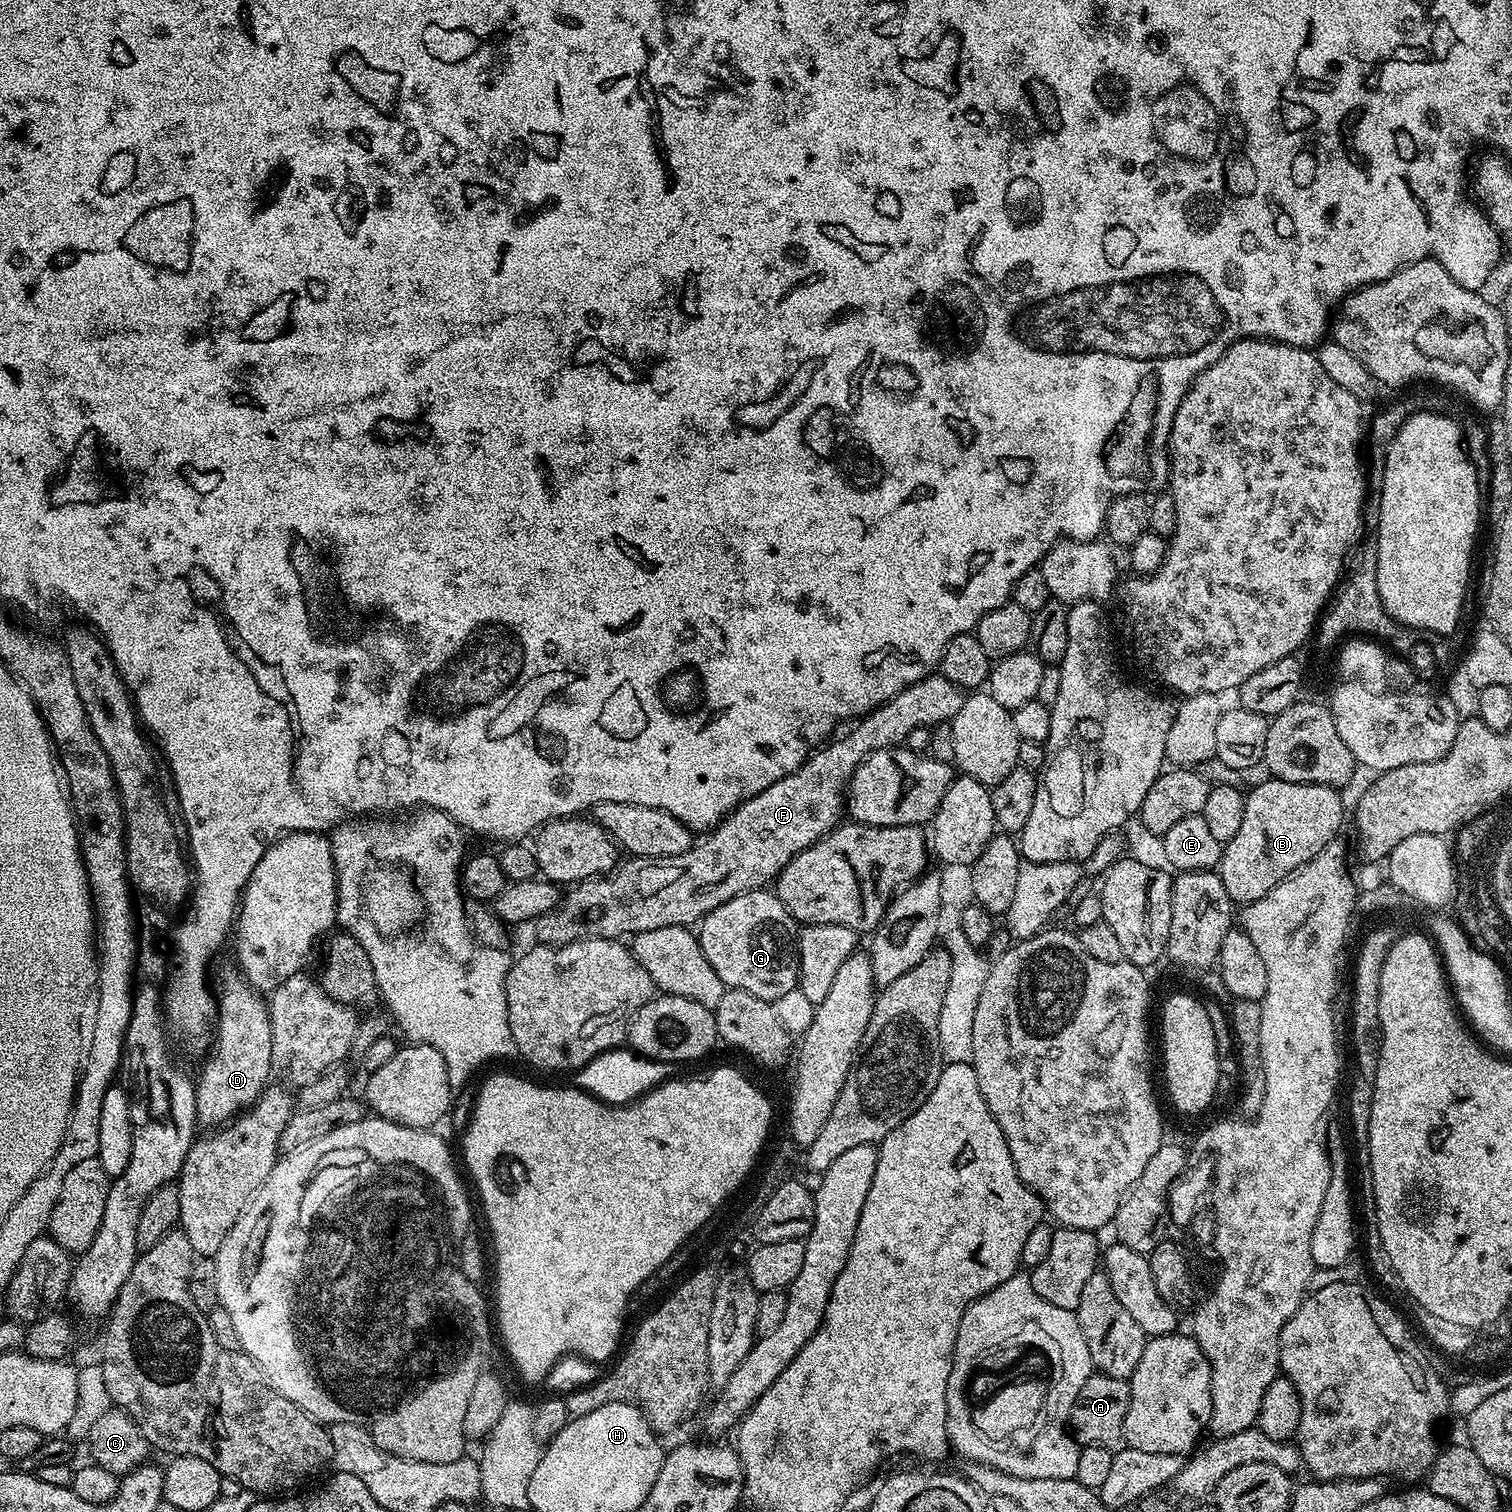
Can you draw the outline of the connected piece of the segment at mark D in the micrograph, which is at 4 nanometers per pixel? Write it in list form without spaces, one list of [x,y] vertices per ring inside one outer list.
[[[234,972],[222,980],[222,990],[218,992],[217,1025],[208,1059],[196,1078],[195,1112],[197,1123],[205,1128],[217,1128],[234,1120],[257,1100],[272,1078],[273,1036],[269,1022],[267,1001],[243,975]]]

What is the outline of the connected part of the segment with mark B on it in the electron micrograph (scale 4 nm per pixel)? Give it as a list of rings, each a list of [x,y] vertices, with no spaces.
[[[1264,778],[1264,781],[1244,798],[1242,810],[1242,827],[1238,834],[1223,845],[1220,853],[1218,871],[1226,894],[1230,894],[1233,905],[1252,904],[1258,898],[1270,894],[1278,882],[1282,882],[1292,872],[1297,872],[1302,865],[1310,862],[1332,840],[1337,839],[1340,823],[1344,820],[1344,804],[1340,801],[1341,793],[1325,784],[1299,784],[1282,782],[1275,778]]]

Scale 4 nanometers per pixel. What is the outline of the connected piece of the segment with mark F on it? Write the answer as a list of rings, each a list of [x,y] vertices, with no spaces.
[[[939,674],[927,676],[906,686],[906,690],[894,694],[894,698],[890,698],[879,708],[872,709],[859,722],[853,723],[848,736],[837,735],[831,742],[817,748],[799,770],[766,786],[766,790],[754,794],[749,800],[744,800],[701,839],[705,839],[701,844],[700,841],[693,843],[689,852],[662,858],[633,856],[625,859],[625,864],[624,861],[617,863],[605,875],[592,876],[579,884],[571,885],[554,910],[535,920],[535,943],[546,944],[549,948],[561,948],[579,940],[631,938],[637,932],[662,930],[662,926],[692,926],[703,920],[710,910],[722,906],[722,902],[730,902],[730,898],[738,894],[755,892],[771,885],[799,852],[817,844],[841,823],[840,811],[843,813],[846,808],[844,795],[848,781],[866,757],[883,748],[903,745],[910,730],[951,722],[958,710],[961,710],[965,697],[965,689],[954,686],[954,682]]]

